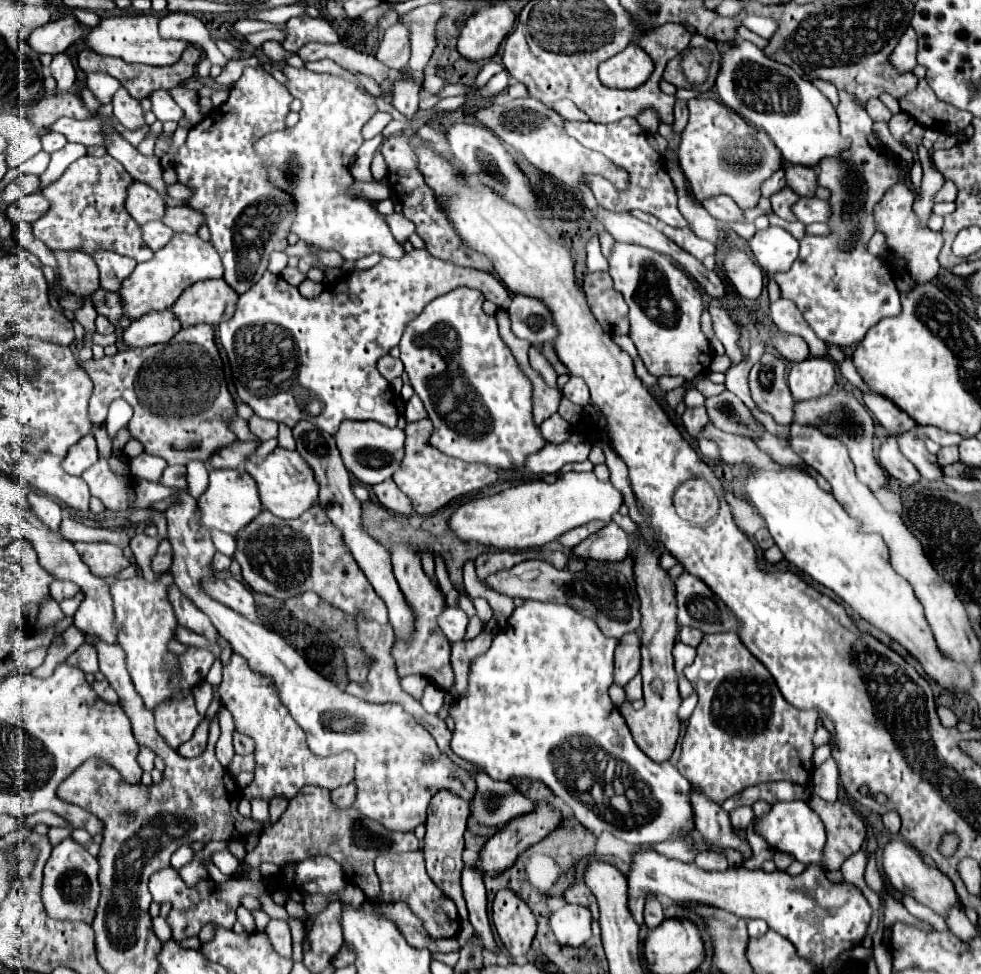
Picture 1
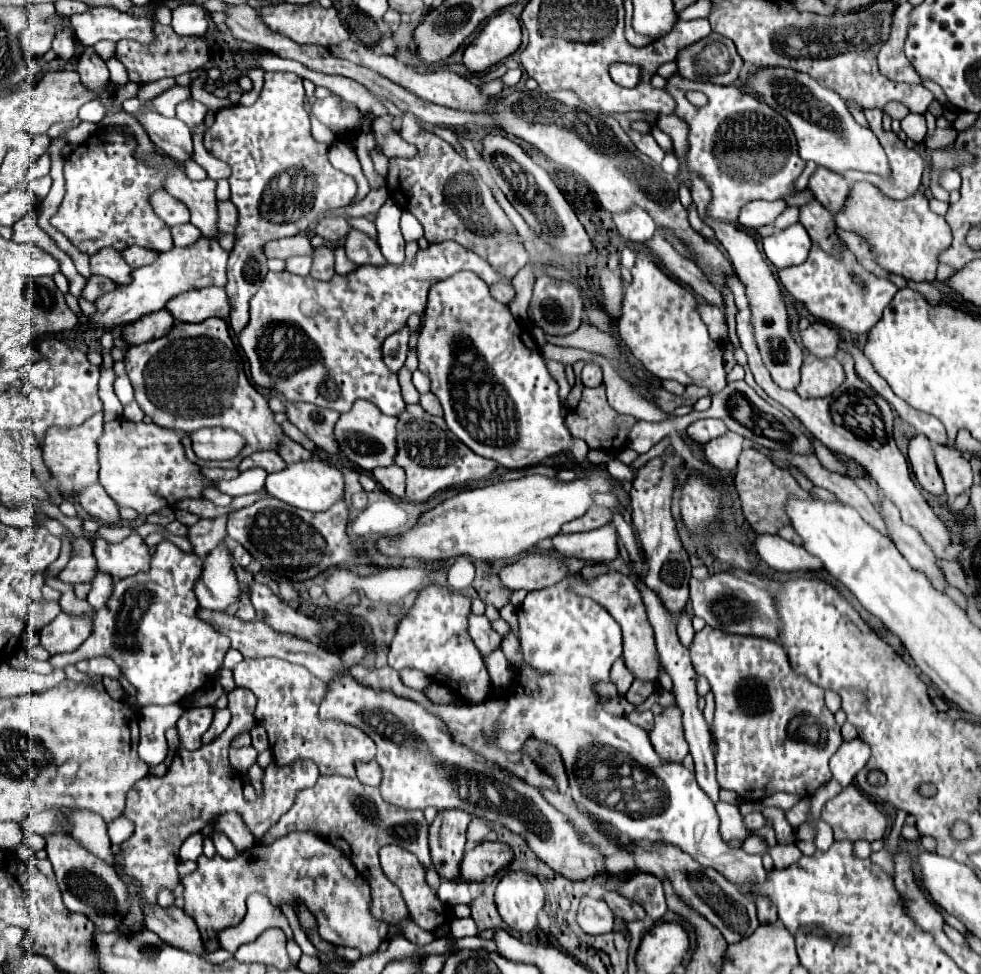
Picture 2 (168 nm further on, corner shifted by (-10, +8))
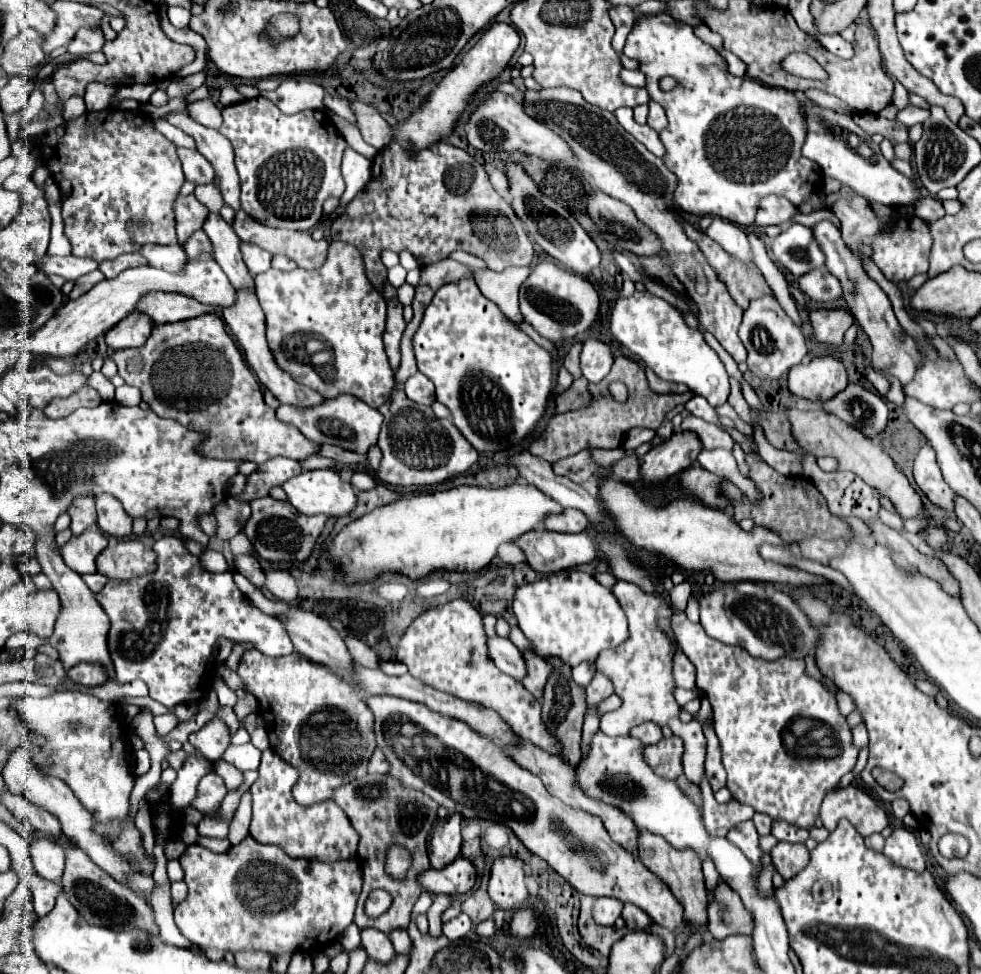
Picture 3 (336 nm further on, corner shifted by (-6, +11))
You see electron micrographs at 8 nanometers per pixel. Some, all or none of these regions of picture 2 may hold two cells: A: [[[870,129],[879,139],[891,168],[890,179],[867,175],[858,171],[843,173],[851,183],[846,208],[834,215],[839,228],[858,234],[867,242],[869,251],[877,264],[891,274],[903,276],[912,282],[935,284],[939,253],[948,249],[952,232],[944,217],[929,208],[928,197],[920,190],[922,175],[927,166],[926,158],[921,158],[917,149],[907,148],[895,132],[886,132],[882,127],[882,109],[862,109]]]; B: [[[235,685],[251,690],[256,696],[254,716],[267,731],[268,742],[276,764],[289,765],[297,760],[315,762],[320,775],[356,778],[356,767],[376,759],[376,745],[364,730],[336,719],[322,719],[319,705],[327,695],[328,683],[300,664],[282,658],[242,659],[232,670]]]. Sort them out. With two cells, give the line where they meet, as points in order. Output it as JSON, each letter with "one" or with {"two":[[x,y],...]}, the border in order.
{"A":{"two":[[852,185],[860,179],[870,181],[884,195],[892,199],[903,199],[919,190]]},"B":"one"}

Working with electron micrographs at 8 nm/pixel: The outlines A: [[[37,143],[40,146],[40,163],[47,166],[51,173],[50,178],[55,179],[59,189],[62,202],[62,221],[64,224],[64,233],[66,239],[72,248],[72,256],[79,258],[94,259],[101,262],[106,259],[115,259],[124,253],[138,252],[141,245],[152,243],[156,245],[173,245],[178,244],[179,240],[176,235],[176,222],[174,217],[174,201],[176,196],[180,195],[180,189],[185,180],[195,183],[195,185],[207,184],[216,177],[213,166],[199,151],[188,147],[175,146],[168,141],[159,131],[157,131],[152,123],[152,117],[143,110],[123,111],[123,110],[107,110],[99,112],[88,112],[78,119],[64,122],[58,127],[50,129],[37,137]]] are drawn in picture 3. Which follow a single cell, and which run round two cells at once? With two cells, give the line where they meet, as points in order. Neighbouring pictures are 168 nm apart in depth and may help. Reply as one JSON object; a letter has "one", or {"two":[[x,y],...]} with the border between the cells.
{"A":{"two":[[176,146],[175,154],[178,157],[185,179]]}}

